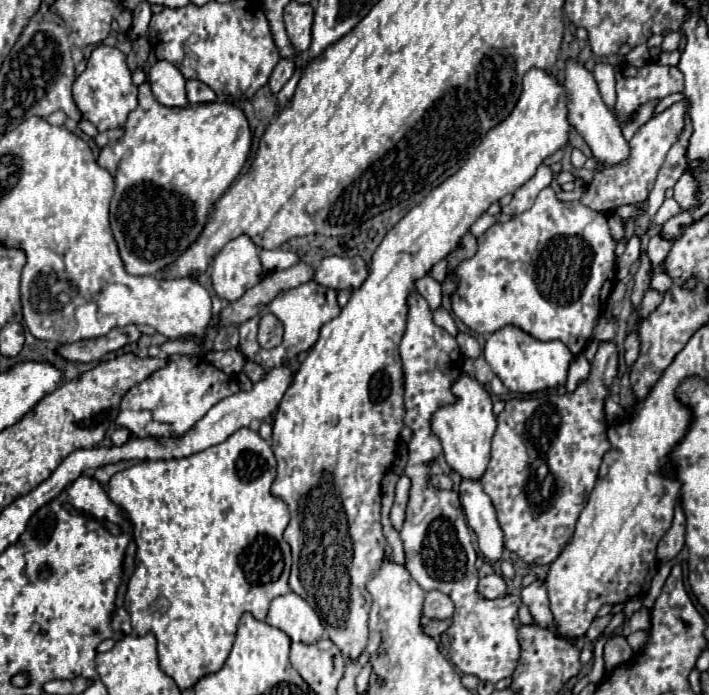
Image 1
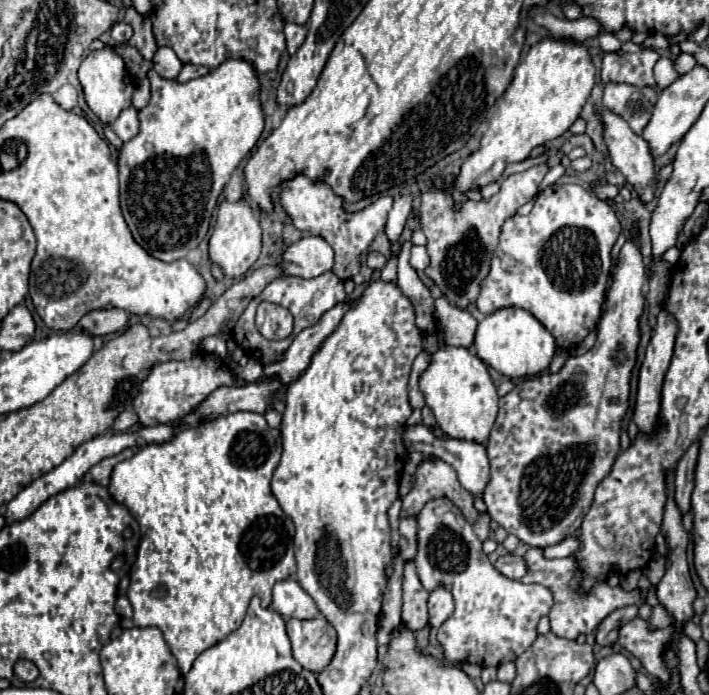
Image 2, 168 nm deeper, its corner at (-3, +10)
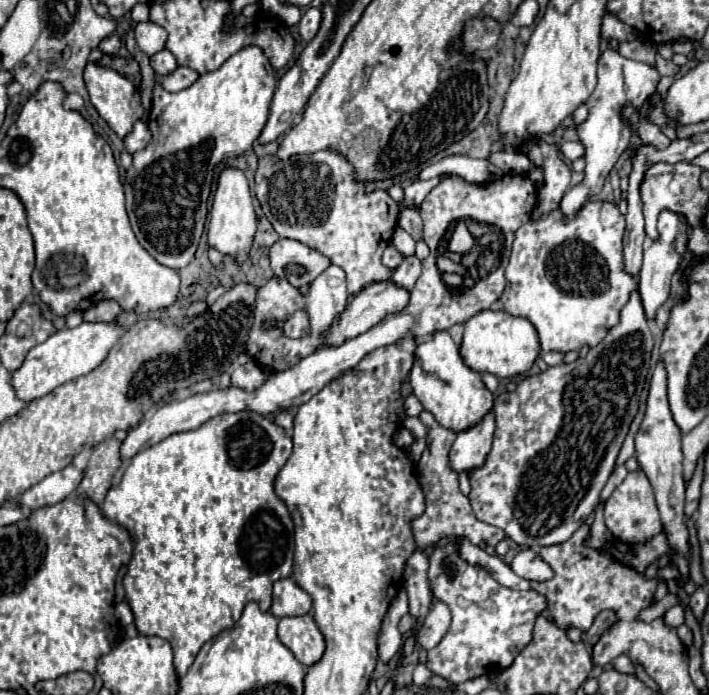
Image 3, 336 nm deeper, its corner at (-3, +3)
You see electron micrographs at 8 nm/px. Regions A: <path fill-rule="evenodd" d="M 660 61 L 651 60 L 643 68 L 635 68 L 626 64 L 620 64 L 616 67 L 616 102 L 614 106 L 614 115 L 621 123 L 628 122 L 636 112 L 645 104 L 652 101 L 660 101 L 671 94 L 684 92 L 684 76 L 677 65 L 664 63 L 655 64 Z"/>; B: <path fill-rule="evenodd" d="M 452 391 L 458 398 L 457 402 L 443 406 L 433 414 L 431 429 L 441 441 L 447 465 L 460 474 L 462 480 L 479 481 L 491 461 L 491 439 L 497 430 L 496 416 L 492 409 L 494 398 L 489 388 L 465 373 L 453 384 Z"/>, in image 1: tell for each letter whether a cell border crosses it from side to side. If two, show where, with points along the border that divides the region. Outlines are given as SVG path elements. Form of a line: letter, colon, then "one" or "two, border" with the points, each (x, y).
A: one
B: one

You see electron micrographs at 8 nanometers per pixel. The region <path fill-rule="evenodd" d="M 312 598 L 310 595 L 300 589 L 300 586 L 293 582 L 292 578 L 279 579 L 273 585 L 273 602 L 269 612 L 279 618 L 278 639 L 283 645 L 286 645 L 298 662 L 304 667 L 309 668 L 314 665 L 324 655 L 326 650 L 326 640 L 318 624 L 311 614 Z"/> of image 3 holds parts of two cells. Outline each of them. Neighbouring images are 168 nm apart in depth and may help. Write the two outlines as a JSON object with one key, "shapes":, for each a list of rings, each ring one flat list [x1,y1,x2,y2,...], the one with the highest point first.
{"shapes":[[[292,578,279,579,273,585,273,602,269,612,277,618,297,617,311,613,312,598,293,582]],[[311,613,279,618,277,633,280,642,306,668,312,667,324,655,326,640]]]}

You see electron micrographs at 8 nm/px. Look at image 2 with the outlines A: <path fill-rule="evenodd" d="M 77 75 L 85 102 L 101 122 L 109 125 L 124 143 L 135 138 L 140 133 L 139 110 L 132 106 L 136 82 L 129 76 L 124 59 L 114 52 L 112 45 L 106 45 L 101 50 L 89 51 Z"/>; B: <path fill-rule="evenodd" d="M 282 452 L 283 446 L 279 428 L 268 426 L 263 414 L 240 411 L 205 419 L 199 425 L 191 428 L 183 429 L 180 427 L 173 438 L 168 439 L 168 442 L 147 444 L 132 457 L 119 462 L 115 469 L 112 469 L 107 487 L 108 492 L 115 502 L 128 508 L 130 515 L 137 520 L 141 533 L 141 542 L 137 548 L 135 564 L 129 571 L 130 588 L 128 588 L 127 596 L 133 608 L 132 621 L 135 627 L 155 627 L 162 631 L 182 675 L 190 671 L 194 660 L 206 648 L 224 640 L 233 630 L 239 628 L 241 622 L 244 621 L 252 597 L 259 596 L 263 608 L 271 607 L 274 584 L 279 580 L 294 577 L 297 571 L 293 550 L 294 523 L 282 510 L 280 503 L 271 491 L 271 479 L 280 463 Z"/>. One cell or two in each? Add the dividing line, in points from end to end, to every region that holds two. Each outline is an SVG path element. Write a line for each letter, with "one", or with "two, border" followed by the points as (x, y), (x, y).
A: two, border (132, 107), (124, 109), (109, 125)
B: one

